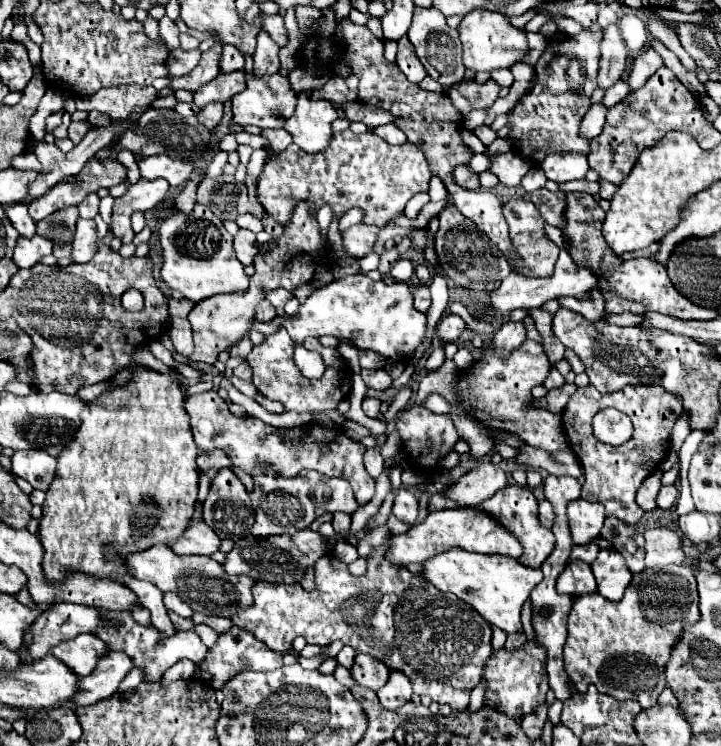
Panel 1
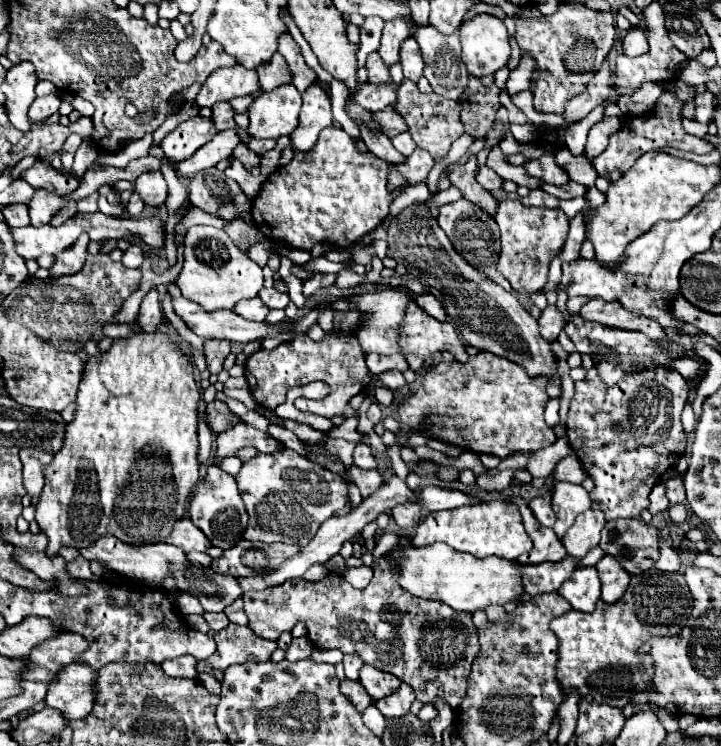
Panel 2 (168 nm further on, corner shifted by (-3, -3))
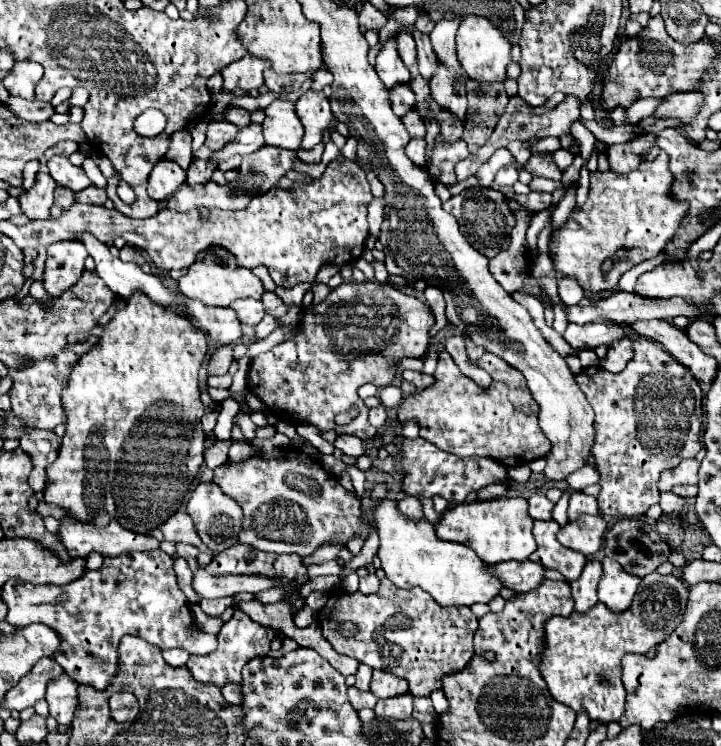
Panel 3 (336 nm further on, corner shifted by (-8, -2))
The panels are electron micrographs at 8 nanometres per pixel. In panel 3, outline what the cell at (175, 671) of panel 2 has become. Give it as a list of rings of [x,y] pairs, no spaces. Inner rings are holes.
[[[162,650],[164,658],[170,662],[170,666],[178,668],[178,666],[184,666],[190,658],[190,654],[186,650]]]

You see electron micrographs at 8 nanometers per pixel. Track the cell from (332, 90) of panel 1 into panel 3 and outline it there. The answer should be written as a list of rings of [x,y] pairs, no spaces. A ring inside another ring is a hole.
[[[398,84],[398,88],[390,88],[388,96],[390,96],[390,104],[396,116],[404,116],[416,104],[410,84]]]

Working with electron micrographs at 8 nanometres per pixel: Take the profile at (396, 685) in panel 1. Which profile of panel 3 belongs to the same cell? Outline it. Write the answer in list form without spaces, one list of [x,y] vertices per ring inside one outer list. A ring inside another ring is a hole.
[[[406,692],[406,696],[394,696],[390,700],[378,700],[374,712],[380,718],[394,718],[394,720],[410,718],[412,716],[412,696],[410,696],[410,692]]]

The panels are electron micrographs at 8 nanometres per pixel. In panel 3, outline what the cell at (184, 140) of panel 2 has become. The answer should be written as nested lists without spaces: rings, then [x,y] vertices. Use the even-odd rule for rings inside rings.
[[[212,120],[212,122],[208,122],[208,132],[206,132],[206,142],[204,142],[204,144],[206,144],[210,150],[218,150],[218,148],[222,148],[226,142],[234,140],[236,132],[238,132],[238,128],[236,128],[234,124],[230,124],[228,120],[220,120],[220,122]]]

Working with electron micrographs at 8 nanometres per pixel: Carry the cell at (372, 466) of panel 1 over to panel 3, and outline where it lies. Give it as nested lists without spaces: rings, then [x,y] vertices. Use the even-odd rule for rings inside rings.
[[[338,436],[336,442],[334,442],[336,448],[340,448],[346,456],[352,456],[352,458],[360,458],[366,454],[366,448],[364,448],[364,442],[358,440],[356,436]]]

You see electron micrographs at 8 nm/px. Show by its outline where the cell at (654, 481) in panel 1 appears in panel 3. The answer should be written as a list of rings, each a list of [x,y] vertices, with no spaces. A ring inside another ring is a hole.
[[[660,492],[660,506],[662,506],[664,514],[670,514],[670,512],[682,514],[684,512],[684,498],[676,496],[674,492]]]

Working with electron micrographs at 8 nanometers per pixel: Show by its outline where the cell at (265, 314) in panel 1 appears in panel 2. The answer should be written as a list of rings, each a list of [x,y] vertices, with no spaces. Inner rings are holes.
[[[259,297],[249,299],[249,301],[239,301],[235,305],[235,311],[243,317],[243,319],[251,319],[251,321],[265,321],[269,309],[263,305],[263,301]]]

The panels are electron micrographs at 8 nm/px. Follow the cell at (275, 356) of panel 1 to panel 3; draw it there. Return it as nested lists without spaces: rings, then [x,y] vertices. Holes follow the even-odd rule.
[[[344,282],[338,288],[330,290],[328,298],[320,306],[306,310],[300,324],[304,328],[302,334],[254,358],[254,364],[250,364],[248,370],[248,390],[286,422],[312,422],[322,432],[336,430],[338,434],[352,434],[360,440],[372,440],[378,430],[368,422],[368,408],[364,406],[356,390],[366,382],[372,382],[378,388],[388,386],[398,372],[394,366],[398,358],[422,358],[426,354],[430,344],[430,330],[436,324],[430,308],[422,300],[408,296],[392,288],[390,284],[382,286],[380,282]],[[352,408],[358,410],[354,422],[338,428],[334,424],[336,414],[350,412]]]

